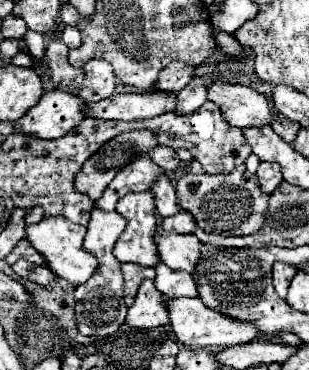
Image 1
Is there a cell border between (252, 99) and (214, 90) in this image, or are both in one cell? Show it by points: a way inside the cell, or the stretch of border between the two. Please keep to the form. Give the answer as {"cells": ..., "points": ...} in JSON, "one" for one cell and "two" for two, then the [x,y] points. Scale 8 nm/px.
{"cells":"one","points":[[233,95]]}

